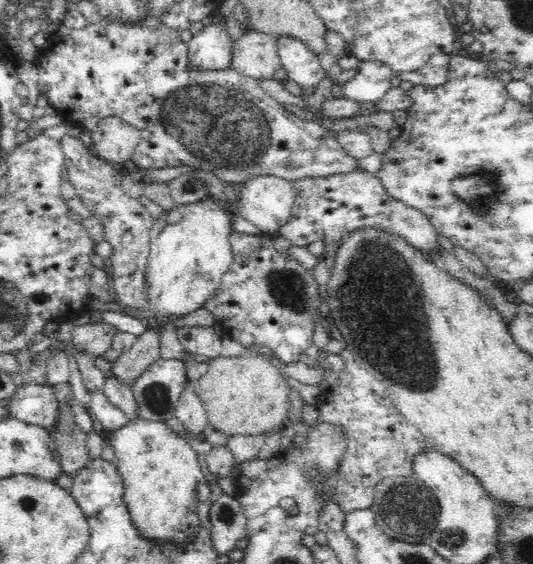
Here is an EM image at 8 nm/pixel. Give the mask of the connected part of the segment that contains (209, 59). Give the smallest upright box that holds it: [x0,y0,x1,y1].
[188,23,233,71]

